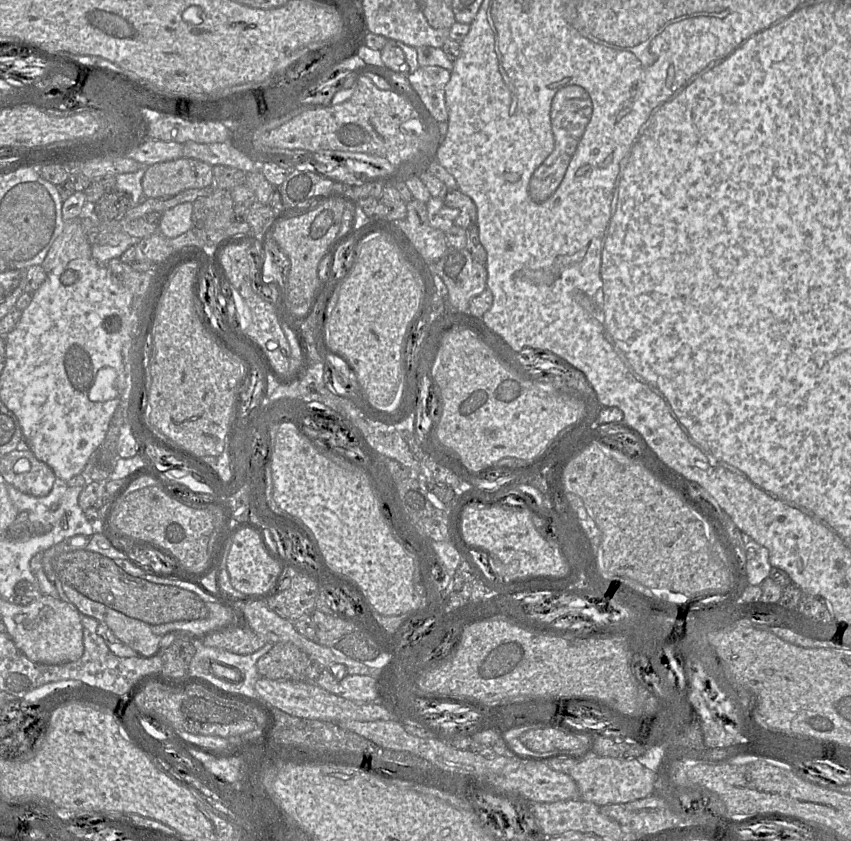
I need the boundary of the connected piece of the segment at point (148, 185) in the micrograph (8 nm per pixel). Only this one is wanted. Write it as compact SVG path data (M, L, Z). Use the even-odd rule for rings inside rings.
M187 157L148 166L142 178L146 198L175 196L187 189L210 185L214 185L213 166Z

